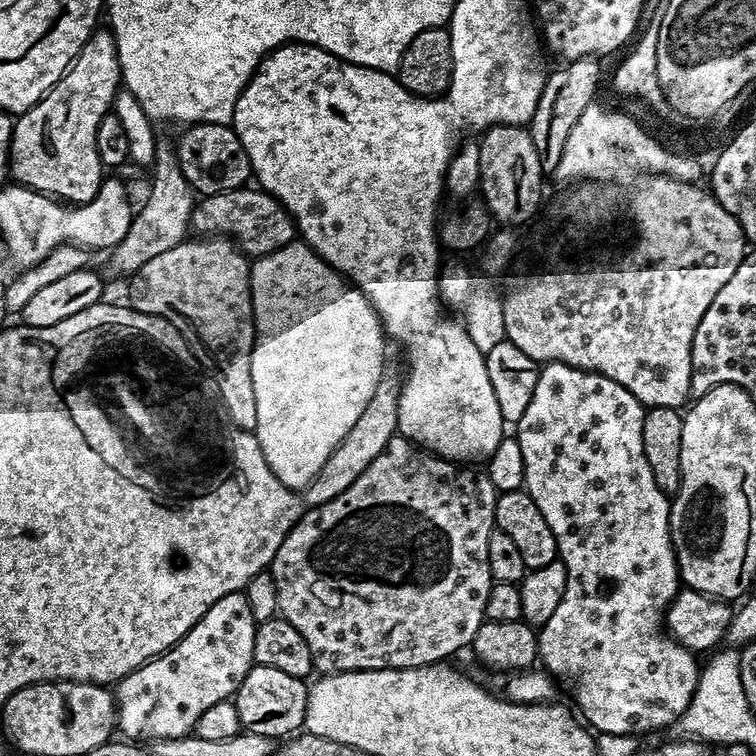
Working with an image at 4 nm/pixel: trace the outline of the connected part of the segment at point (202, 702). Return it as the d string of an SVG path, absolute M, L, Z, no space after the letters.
M243 592L218 598L174 647L138 666L115 685L119 731L124 731L132 742L189 735L204 711L223 700L232 700L238 686L242 686L242 678L246 678L254 663L257 623Z

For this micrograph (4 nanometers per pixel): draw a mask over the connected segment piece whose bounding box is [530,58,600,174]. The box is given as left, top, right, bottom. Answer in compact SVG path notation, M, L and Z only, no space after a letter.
M592 58L570 60L560 66L564 68L557 72L547 73L542 98L538 98L538 110L534 110L530 125L540 165L546 174L555 173L571 128L578 122L578 118L582 117L582 112L597 99L596 87L600 84L600 68L596 64L599 63Z

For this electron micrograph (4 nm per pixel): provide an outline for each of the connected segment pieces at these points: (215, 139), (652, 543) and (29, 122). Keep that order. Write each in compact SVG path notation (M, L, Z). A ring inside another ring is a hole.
M201 121L183 132L182 138L176 142L176 161L189 187L197 195L212 196L249 183L252 176L250 158L231 126L221 121Z
M545 364L540 370L538 386L534 386L534 398L530 398L526 414L522 414L522 418L514 426L516 440L512 434L505 435L504 440L498 442L498 450L494 450L494 454L486 462L486 474L497 493L519 492L525 488L530 498L534 498L534 506L542 510L542 518L546 518L546 526L550 526L554 534L558 559L566 566L566 594L562 594L562 602L558 602L554 614L550 614L548 621L539 629L538 660L557 681L565 680L572 684L572 696L576 699L575 707L578 712L580 707L579 715L597 733L606 735L636 736L640 732L656 732L659 728L671 729L683 712L693 707L696 687L702 673L701 661L696 661L699 660L697 653L683 648L678 641L664 633L668 606L680 591L682 581L676 565L676 551L672 545L672 531L668 521L670 500L658 486L658 482L654 482L654 470L650 470L650 462L646 462L642 446L645 413L644 405L638 402L638 398L634 398L634 394L630 394L630 390L626 390L626 386L618 386L618 382L602 374L565 364Z
M97 30L84 43L71 68L64 71L64 77L49 90L44 99L39 100L28 112L21 112L15 117L12 142L8 146L8 167L15 183L72 206L89 204L96 197L106 179L106 169L98 158L98 122L102 122L102 118L113 111L116 94L121 91L120 65L115 35L108 30Z

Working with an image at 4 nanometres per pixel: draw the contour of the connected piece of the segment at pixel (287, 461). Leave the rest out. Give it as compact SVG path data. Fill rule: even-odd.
M293 242L274 250L270 254L259 257L251 265L252 269L252 320L256 324L256 345L250 358L250 378L254 378L254 402L258 402L258 422L254 429L262 454L270 466L270 470L287 488L303 490L312 483L312 479L322 470L324 463L330 458L332 451L348 436L348 432L358 422L362 410L366 410L366 402L374 398L374 390L378 390L378 382L383 374L384 340L386 333L380 325L380 315L374 306L361 294L355 284L341 276L321 258L310 245Z

